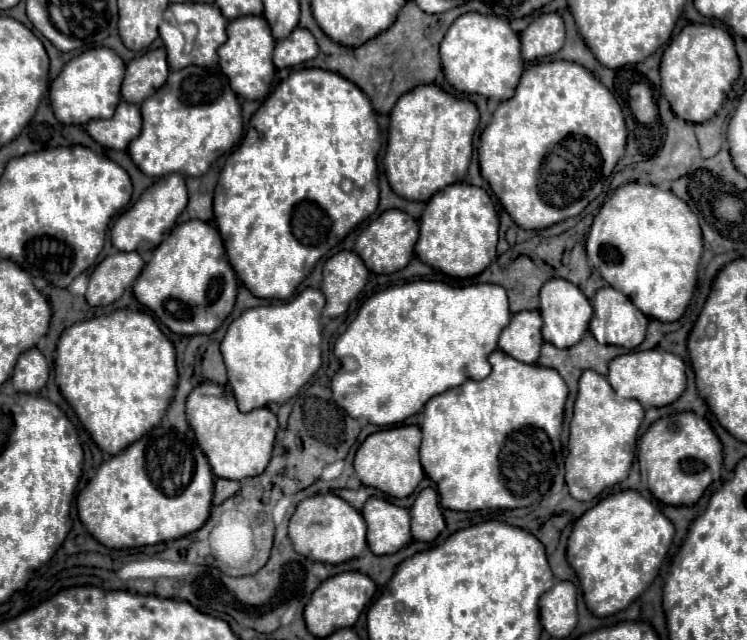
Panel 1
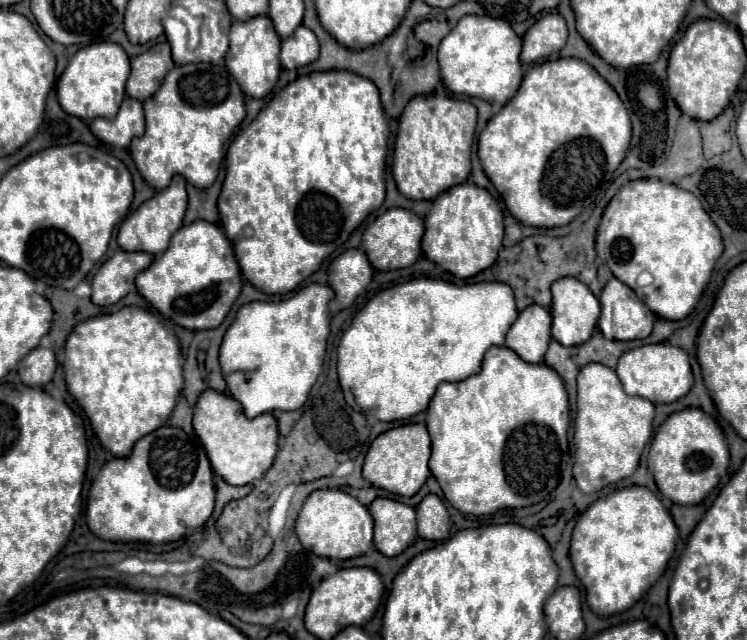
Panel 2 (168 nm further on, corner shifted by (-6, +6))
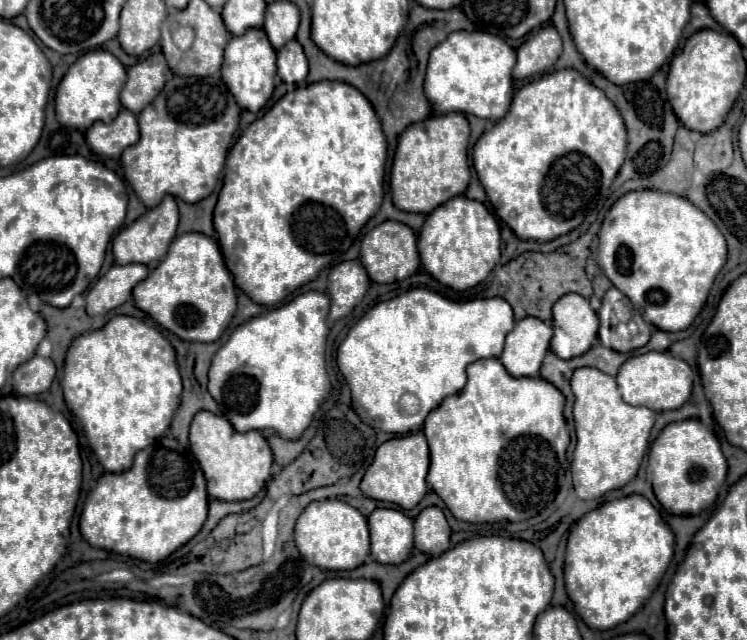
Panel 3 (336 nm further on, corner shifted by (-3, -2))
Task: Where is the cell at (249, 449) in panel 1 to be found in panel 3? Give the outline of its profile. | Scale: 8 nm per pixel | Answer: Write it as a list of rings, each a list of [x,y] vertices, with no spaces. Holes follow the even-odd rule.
[[[201,410],[191,422],[191,452],[197,456],[201,470],[207,478],[207,492],[219,500],[247,500],[253,498],[271,478],[273,454],[261,432],[237,432],[225,416]]]

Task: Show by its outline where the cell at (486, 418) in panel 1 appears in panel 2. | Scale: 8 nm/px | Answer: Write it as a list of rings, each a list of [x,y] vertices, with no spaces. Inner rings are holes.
[[[492,346],[484,354],[478,374],[454,384],[442,382],[429,404],[426,426],[431,438],[430,472],[456,510],[482,516],[500,508],[532,506],[554,492],[560,482],[562,462],[568,460],[570,408],[564,382],[552,368],[528,364],[506,346]]]

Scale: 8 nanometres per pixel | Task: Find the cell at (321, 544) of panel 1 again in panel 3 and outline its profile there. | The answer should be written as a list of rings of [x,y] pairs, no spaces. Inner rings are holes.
[[[321,500],[309,504],[305,512],[301,512],[293,536],[301,556],[323,570],[353,570],[369,556],[367,518],[341,500]]]

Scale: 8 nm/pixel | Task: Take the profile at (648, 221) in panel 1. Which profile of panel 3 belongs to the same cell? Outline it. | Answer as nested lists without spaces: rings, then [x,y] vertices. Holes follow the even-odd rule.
[[[659,190],[621,196],[599,232],[599,268],[653,326],[665,332],[685,330],[695,320],[725,258],[727,244],[719,228],[687,198]]]

